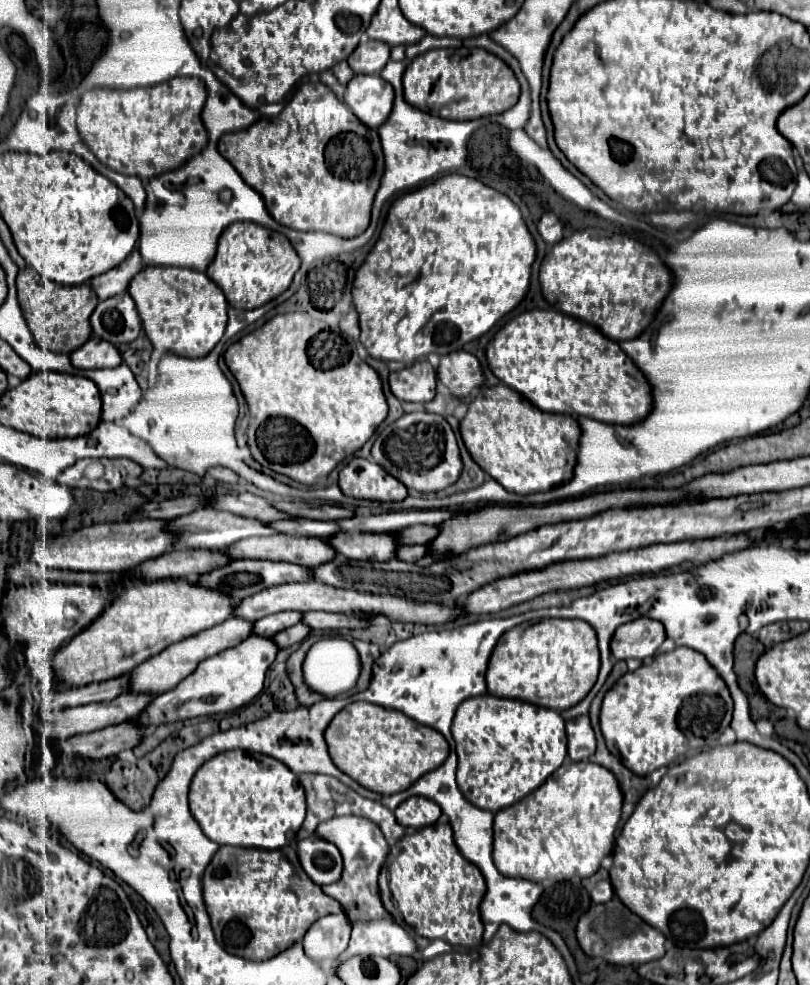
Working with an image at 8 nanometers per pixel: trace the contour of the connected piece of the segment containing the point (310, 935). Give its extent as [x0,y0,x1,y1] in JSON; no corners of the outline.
[303,913,351,963]

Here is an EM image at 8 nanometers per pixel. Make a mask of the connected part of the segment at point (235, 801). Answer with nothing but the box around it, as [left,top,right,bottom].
[189,749,306,849]

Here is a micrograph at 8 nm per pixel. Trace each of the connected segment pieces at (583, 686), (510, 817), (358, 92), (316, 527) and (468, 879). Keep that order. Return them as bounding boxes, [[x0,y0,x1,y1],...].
[[487,619,599,711],[495,761,623,881],[345,75,393,129],[265,519,339,539],[379,815,485,945]]

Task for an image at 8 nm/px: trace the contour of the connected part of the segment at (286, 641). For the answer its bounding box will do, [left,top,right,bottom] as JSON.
[273,623,309,649]

